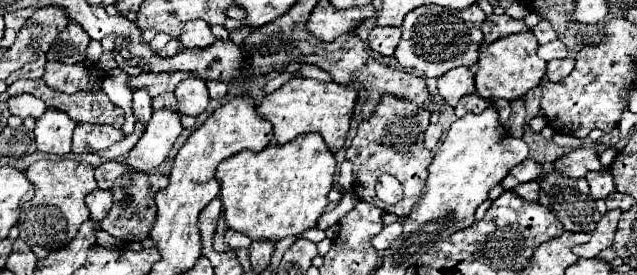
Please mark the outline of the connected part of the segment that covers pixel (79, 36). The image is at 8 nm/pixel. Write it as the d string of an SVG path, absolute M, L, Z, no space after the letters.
M74 21L66 25L66 29L58 35L58 39L48 49L46 57L50 61L62 61L62 63L78 63L86 59L86 47L90 43L88 33Z

